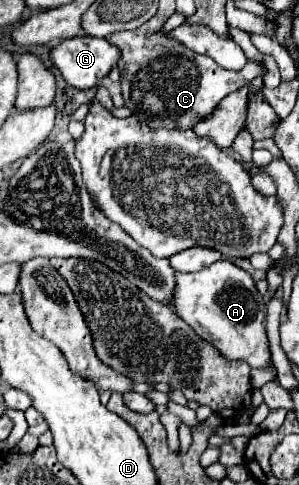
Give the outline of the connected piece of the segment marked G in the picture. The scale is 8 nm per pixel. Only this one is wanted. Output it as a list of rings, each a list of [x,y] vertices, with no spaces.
[[[75,36],[75,38],[61,40],[57,46],[53,46],[49,58],[69,86],[87,90],[87,88],[95,88],[109,74],[109,70],[115,68],[115,62],[119,60],[119,50],[113,44],[109,44],[105,38]]]

